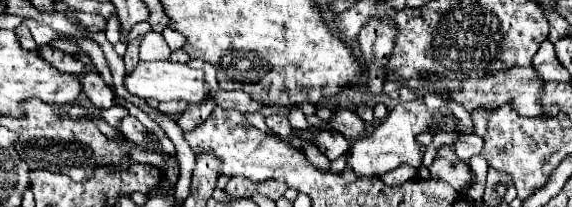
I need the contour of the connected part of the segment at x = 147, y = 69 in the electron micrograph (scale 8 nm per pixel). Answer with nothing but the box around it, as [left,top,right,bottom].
[124,61,204,105]

